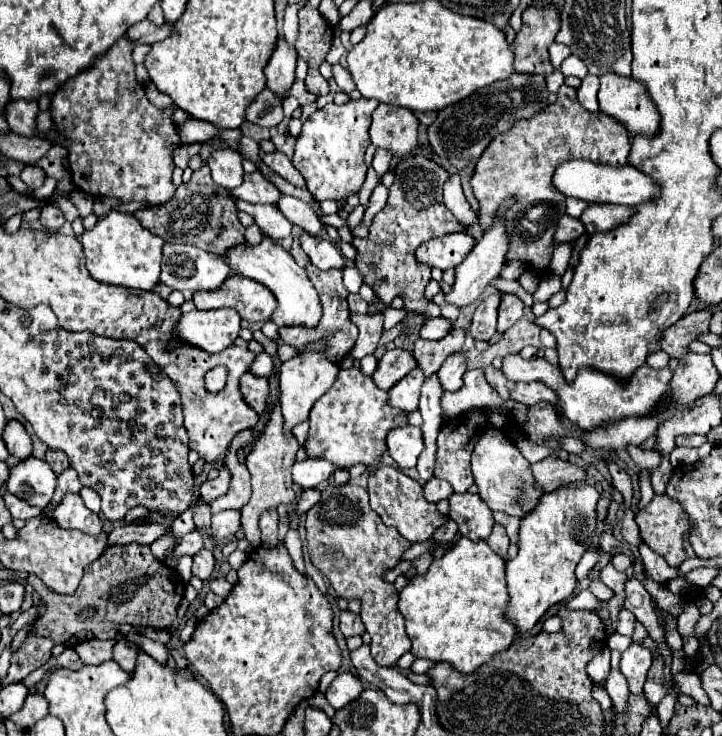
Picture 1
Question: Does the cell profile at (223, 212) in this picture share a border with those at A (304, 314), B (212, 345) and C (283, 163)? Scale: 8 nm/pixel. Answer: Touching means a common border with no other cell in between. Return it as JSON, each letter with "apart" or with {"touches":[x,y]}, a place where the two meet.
{"A":{"touches":[232,248]},"B":"apart","C":"apart"}

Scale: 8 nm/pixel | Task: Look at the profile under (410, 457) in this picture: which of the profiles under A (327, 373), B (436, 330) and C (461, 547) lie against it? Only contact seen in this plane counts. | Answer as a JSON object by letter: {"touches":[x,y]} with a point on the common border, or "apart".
{"A":"apart","B":"apart","C":"apart"}

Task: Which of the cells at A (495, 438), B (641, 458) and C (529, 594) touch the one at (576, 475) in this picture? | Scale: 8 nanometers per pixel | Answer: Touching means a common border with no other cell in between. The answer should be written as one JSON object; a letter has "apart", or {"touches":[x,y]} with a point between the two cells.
{"A":{"touches":[535,479]},"B":"apart","C":{"touches":[553,490]}}

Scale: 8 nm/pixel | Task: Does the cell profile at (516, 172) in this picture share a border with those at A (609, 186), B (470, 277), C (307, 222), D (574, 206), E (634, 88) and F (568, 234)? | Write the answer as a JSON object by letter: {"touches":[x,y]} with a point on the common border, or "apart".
{"A":{"touches":[578,158]},"B":{"touches":[506,221]},"C":"apart","D":{"touches":[564,205]},"E":{"touches":[616,119]},"F":{"touches":[555,230]}}

